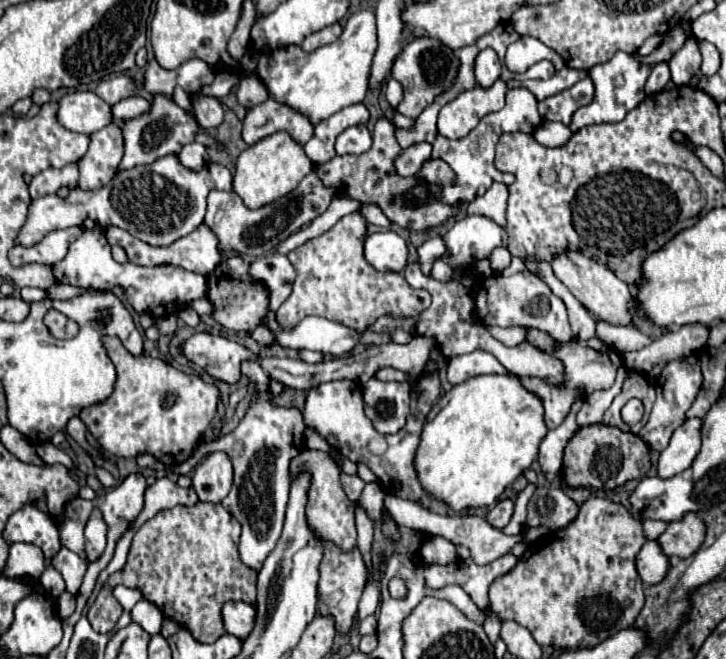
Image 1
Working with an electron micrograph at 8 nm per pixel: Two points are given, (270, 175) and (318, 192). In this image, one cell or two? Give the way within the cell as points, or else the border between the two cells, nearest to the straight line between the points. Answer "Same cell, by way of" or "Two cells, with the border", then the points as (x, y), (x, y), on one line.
Two cells, with the border (233, 190), (235, 194), (239, 195), (239, 198), (242, 198), (246, 207), (259, 209), (273, 203), (276, 199), (290, 194), (306, 175), (315, 170)

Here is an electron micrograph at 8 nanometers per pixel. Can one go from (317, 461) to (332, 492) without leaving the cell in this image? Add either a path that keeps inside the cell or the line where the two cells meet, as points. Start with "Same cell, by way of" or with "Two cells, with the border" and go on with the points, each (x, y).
Same cell, by way of (333, 475)

